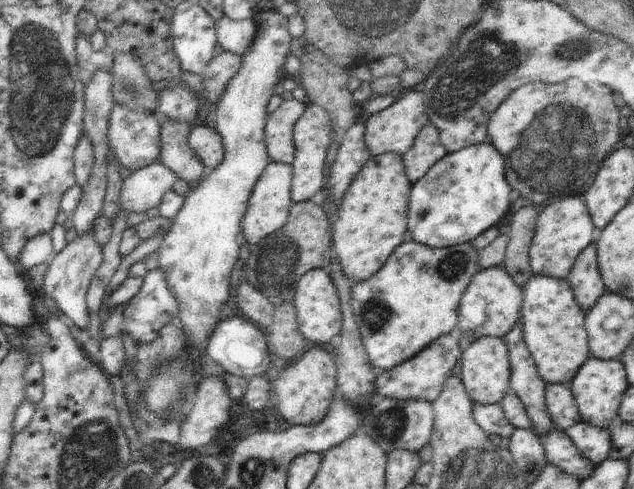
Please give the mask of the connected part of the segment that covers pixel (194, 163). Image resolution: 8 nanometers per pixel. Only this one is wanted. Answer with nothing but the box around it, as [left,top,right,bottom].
[160,119,204,183]

